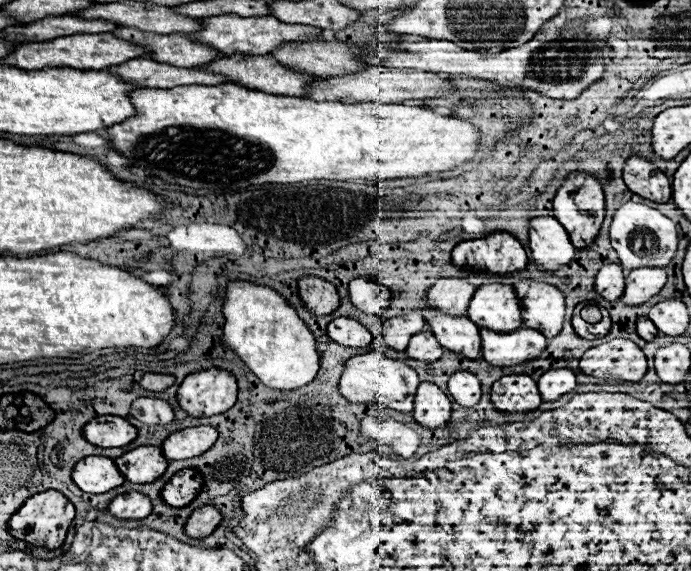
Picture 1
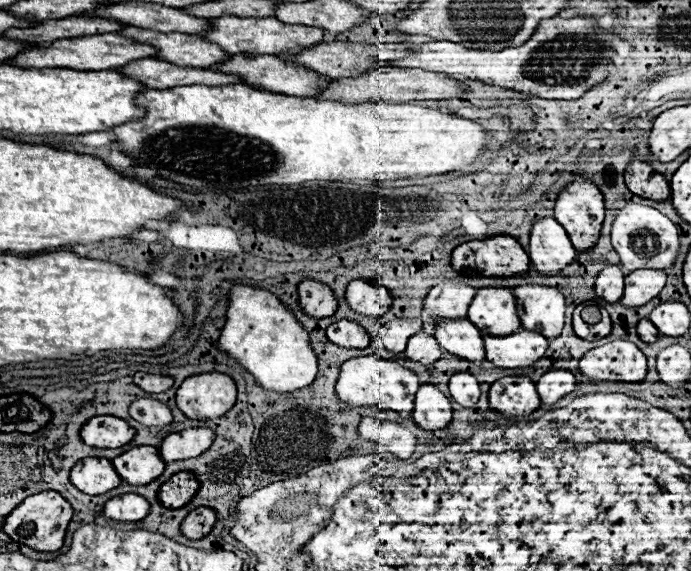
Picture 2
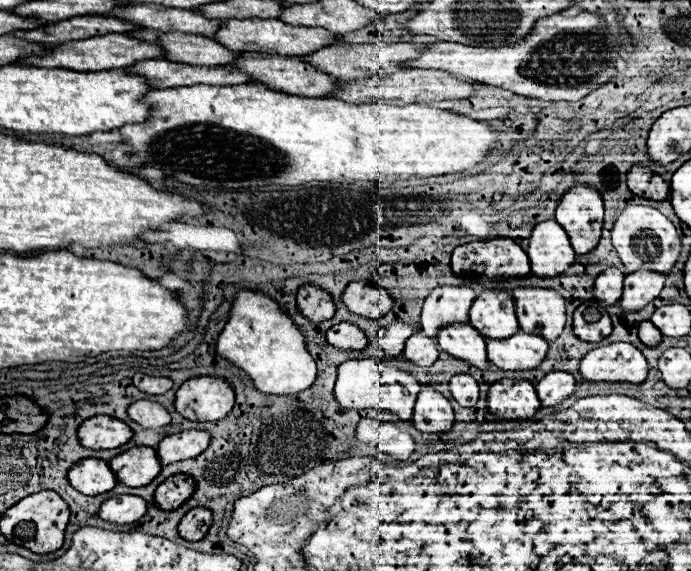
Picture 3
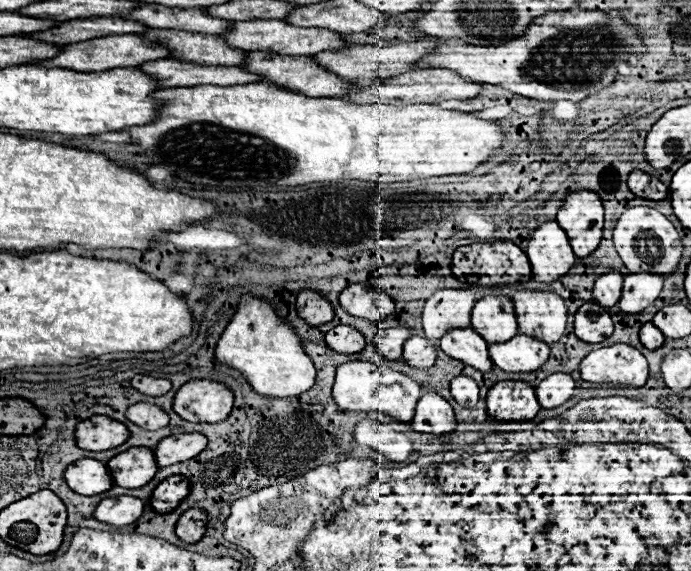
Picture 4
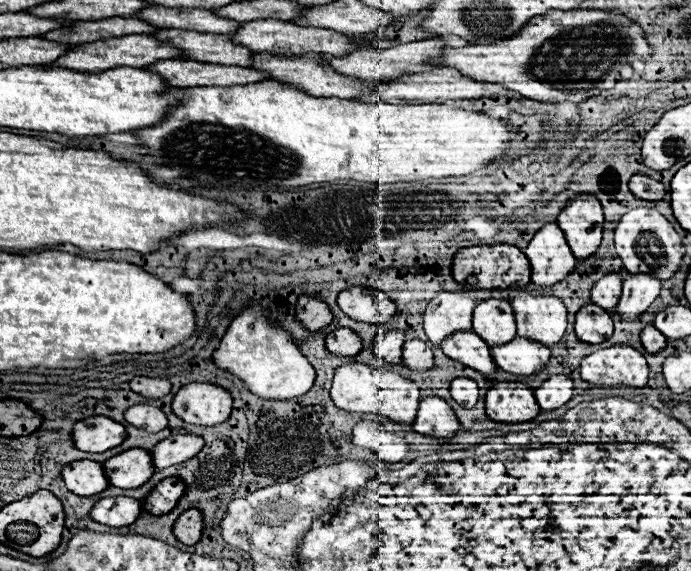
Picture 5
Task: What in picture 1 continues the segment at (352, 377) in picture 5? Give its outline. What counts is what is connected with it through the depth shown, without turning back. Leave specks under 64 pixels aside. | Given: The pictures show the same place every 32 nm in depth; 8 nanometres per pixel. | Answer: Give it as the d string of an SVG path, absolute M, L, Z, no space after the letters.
M368 352L348 360L340 380L340 394L352 402L362 402L362 404L382 402L384 406L406 414L406 412L412 412L414 408L414 396L416 396L418 384L420 380L416 370L406 366L404 360L388 358L382 352Z

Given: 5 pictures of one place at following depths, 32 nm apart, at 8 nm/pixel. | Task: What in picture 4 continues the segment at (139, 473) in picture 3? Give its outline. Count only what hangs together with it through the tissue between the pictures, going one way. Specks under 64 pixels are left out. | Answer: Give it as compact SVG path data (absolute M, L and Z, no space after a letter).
M130 448L106 462L114 484L124 488L142 488L160 470L156 464L154 450L150 448Z

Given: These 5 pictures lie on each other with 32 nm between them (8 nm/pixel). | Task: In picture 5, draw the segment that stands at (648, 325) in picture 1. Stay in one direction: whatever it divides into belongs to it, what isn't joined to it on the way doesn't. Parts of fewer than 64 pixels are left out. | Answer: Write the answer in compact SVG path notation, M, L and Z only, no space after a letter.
M646 326L644 330L642 330L642 334L640 334L640 338L642 338L642 344L644 344L644 348L648 350L648 352L660 352L662 348L666 348L666 338L654 328L654 326Z

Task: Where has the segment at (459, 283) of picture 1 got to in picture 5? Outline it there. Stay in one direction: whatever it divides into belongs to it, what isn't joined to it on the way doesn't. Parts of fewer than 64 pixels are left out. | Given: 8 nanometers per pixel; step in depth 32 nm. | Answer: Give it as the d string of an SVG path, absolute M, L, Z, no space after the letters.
M438 292L424 310L424 330L428 340L440 344L448 332L472 326L472 308L476 306L472 292Z

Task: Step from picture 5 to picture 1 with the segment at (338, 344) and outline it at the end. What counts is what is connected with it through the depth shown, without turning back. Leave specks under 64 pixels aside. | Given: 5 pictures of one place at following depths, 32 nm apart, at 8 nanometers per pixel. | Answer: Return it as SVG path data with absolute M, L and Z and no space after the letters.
M348 316L334 318L328 324L328 336L332 336L332 340L336 340L338 344L356 346L356 348L364 348L372 342L372 334L358 320Z

